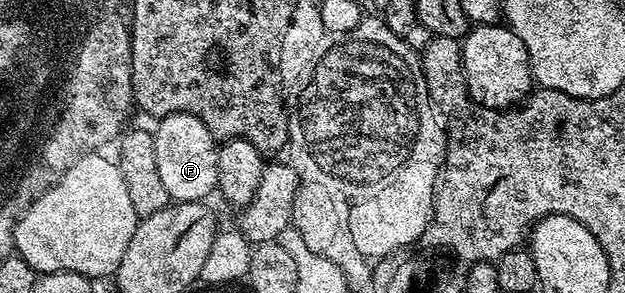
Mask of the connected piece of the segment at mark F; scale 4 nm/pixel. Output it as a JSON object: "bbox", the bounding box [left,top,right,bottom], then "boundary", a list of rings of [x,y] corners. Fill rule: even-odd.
{"bbox":[153,113,217,202],"boundary":[[[170,113],[156,125],[159,126],[153,129],[153,136],[157,175],[161,175],[161,184],[165,187],[168,198],[172,202],[203,201],[210,193],[214,194],[217,189],[217,141],[205,127],[205,123],[188,113]]]}

